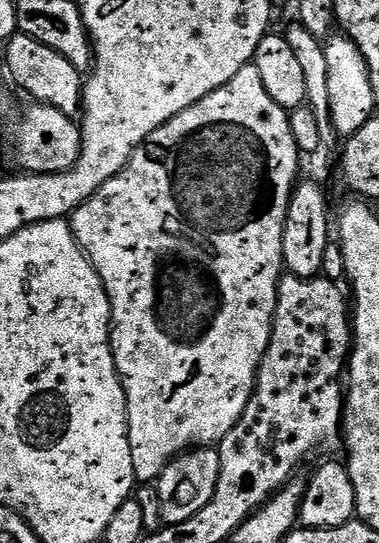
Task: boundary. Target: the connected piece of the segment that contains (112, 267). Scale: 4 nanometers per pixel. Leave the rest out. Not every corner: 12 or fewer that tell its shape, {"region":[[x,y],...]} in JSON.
{"region":[[246,64],[69,217],[136,481],[255,391],[301,153]]}

